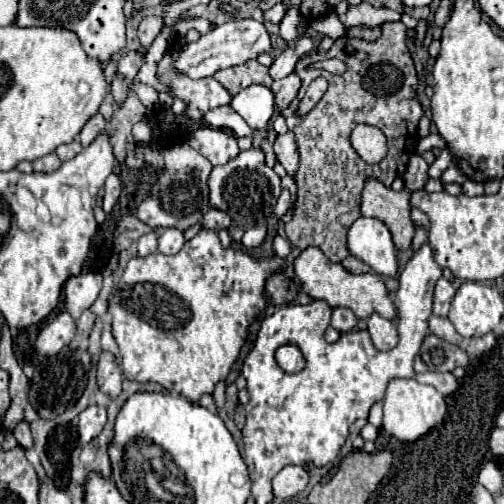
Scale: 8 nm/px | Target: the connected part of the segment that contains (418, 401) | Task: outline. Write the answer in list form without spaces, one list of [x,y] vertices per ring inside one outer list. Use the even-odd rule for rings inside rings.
[[[394,378],[388,382],[384,396],[384,424],[382,428],[402,442],[416,442],[432,428],[436,428],[446,416],[444,396],[426,384],[420,384],[414,378]]]

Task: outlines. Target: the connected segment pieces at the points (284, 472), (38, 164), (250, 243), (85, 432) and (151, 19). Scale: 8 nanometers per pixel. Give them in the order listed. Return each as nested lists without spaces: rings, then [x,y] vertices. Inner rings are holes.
[[[286,466],[274,478],[274,496],[292,498],[308,484],[308,472],[304,466]]]
[[[52,152],[52,154],[46,154],[42,158],[36,158],[32,164],[34,164],[34,170],[36,172],[54,172],[54,170],[60,168],[62,160]]]
[[[256,224],[256,226],[252,226],[252,228],[248,228],[244,232],[242,244],[246,248],[256,248],[256,246],[260,246],[264,242],[264,238],[266,238],[266,224]]]
[[[88,406],[84,412],[80,412],[78,422],[78,434],[80,444],[88,444],[92,438],[96,438],[104,424],[106,424],[106,408],[104,406]]]
[[[146,16],[140,22],[138,38],[140,38],[140,42],[142,42],[144,48],[148,48],[154,42],[154,38],[160,34],[160,28],[162,28],[162,18],[160,16]]]

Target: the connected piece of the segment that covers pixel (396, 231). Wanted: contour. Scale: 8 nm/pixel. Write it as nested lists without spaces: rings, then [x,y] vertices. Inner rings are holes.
[[[414,154],[412,158],[420,158],[420,176],[410,176],[412,186],[410,186],[410,182],[406,182],[404,190],[394,192],[392,188],[380,184],[380,180],[368,178],[366,184],[364,184],[364,190],[362,190],[362,216],[372,216],[372,218],[382,220],[388,226],[388,230],[392,234],[392,240],[394,240],[398,250],[408,250],[410,244],[412,244],[412,236],[414,236],[414,224],[412,224],[412,218],[410,218],[410,194],[414,190],[422,188],[424,182],[428,180],[428,174],[426,174],[428,164],[426,164],[426,160],[420,154]]]

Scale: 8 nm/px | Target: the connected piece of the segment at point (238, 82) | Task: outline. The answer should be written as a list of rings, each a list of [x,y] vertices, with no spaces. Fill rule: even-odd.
[[[248,60],[240,66],[218,70],[214,78],[230,92],[230,96],[236,96],[240,90],[252,84],[268,84],[268,86],[272,84],[272,78],[268,78],[268,68],[258,64],[256,60]]]

